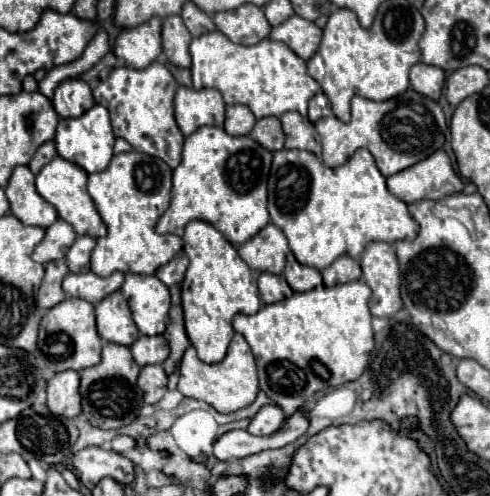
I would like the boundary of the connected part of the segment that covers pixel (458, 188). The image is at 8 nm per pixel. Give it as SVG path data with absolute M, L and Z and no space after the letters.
M438 150L430 158L390 176L386 180L388 190L404 200L406 204L416 200L440 200L450 194L462 192L464 184L452 168L452 162L446 152Z

